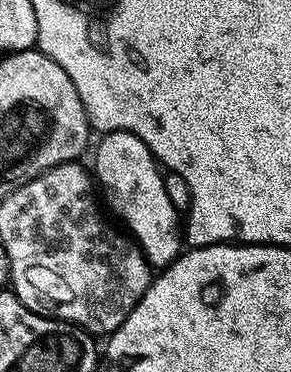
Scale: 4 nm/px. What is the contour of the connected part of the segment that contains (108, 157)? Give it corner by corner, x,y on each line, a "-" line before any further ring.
113,131
100,141
95,179
107,207
109,202
108,210
113,210
125,222
124,230
145,254
150,267
169,267
183,254
183,215
171,205
171,197
167,197
165,175
156,157
142,139
126,131

